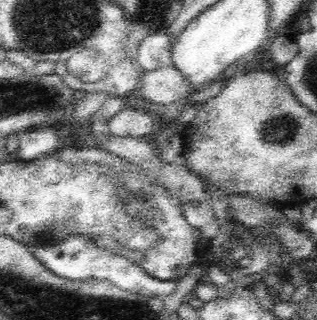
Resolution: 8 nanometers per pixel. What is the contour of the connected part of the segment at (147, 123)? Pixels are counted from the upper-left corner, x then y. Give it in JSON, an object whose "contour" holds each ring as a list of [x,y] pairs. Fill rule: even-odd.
{"contour":[[[122,110],[108,122],[109,134],[114,136],[134,135],[152,137],[157,130],[151,113],[138,110]]]}

